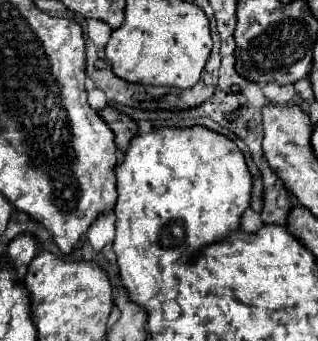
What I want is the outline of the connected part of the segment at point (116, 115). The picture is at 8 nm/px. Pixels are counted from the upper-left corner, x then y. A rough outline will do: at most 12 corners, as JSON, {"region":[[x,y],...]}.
{"region":[[107,106],[101,118],[115,134],[115,144],[127,152],[139,126],[127,114]]}

